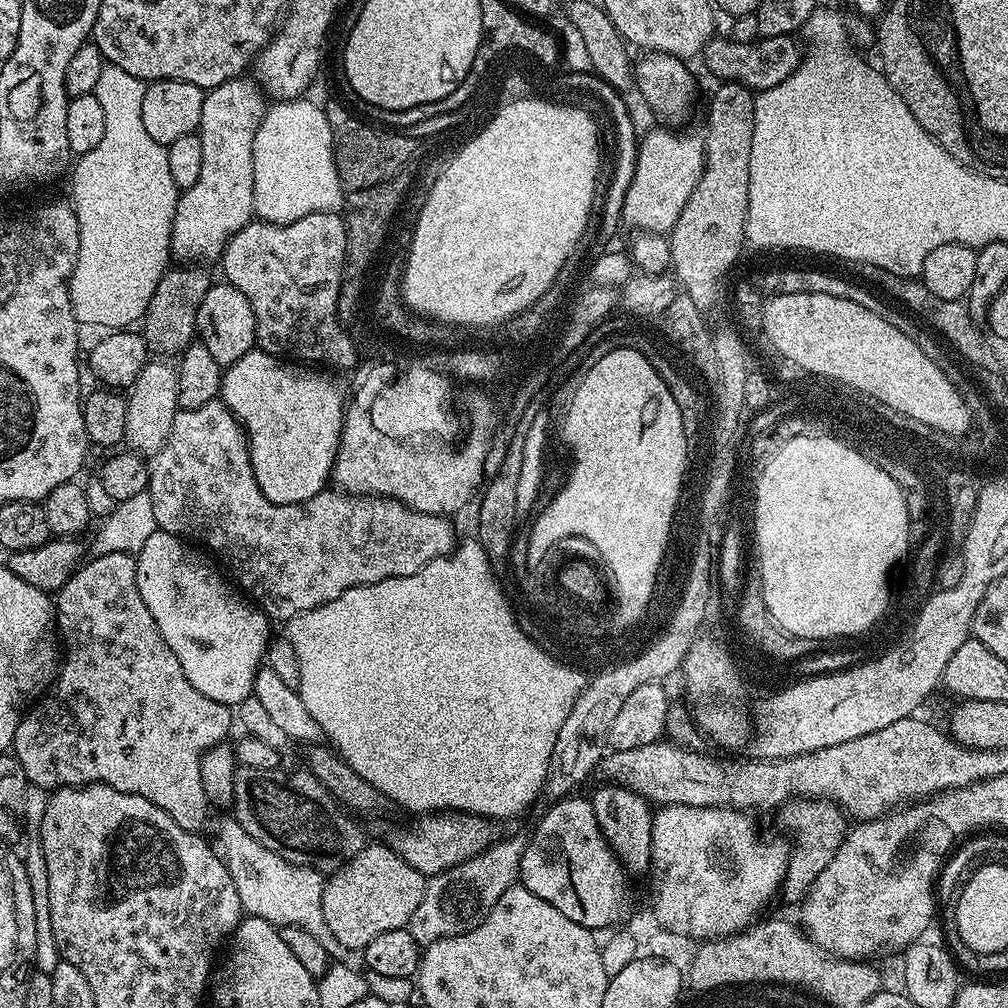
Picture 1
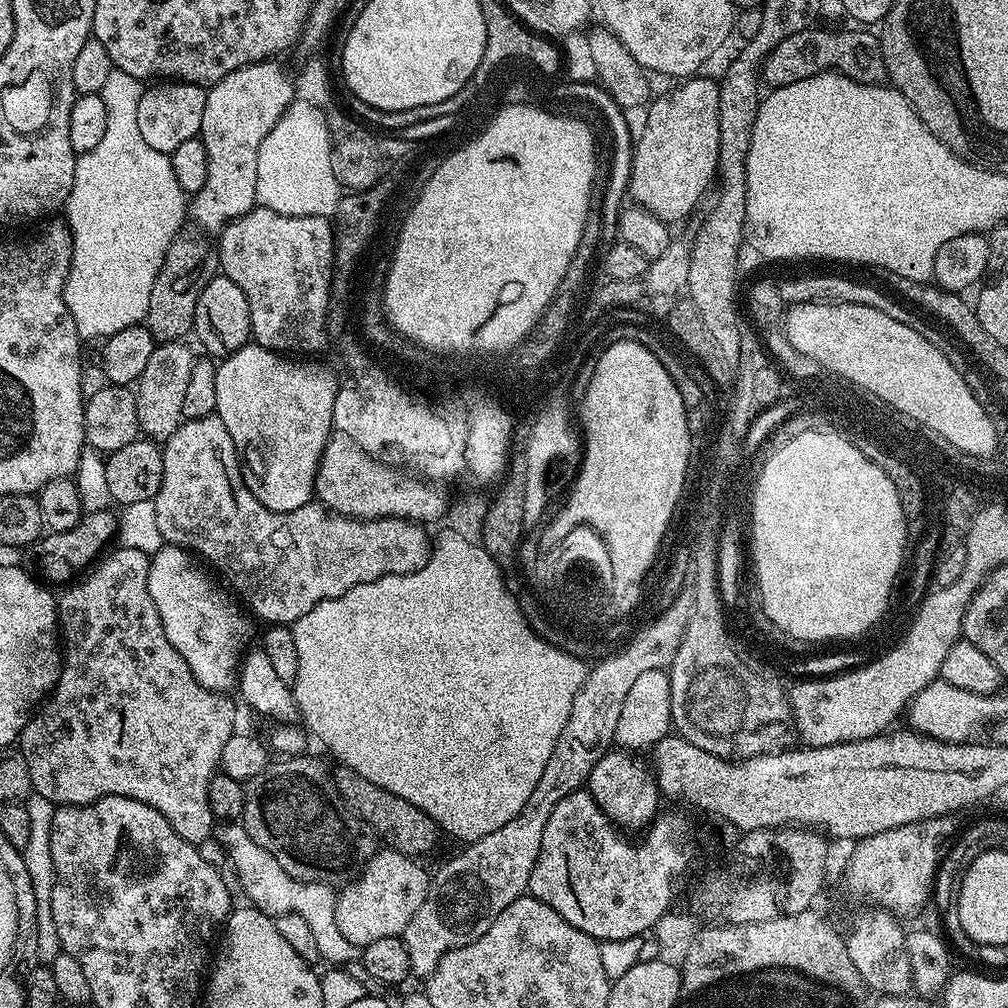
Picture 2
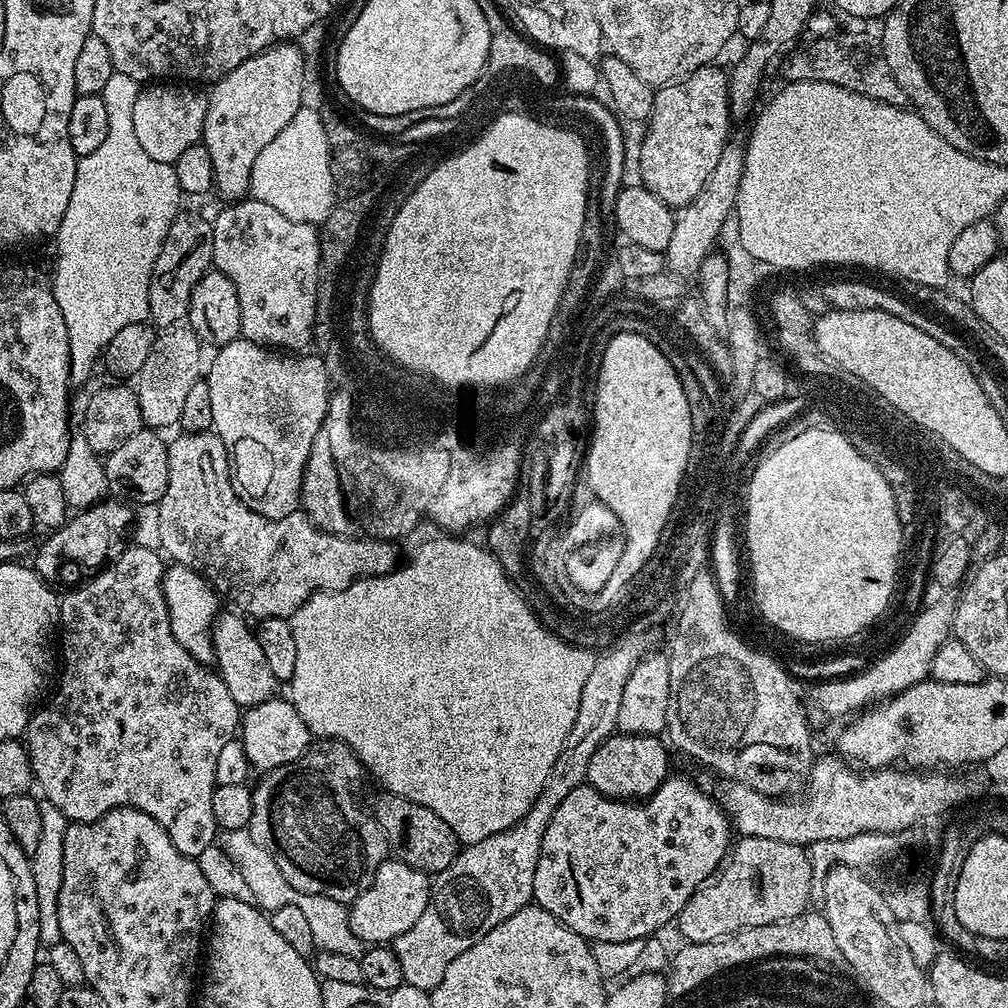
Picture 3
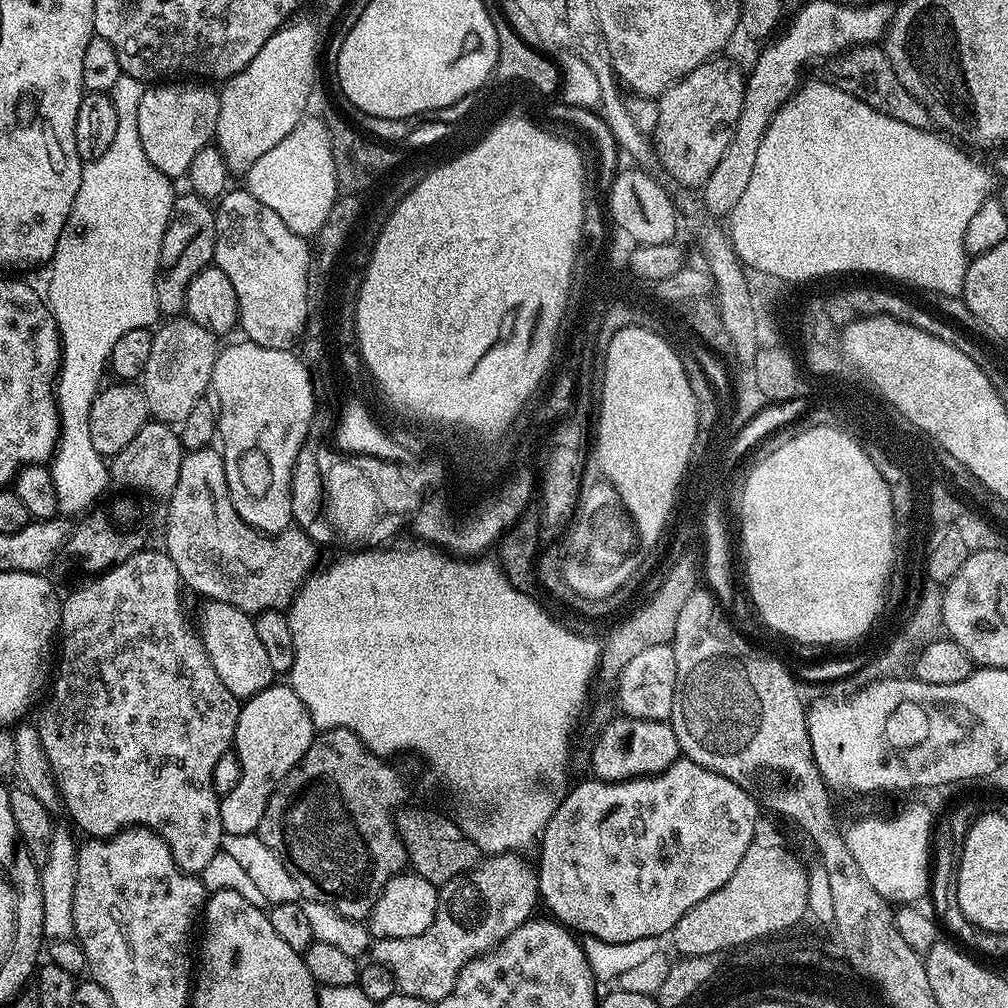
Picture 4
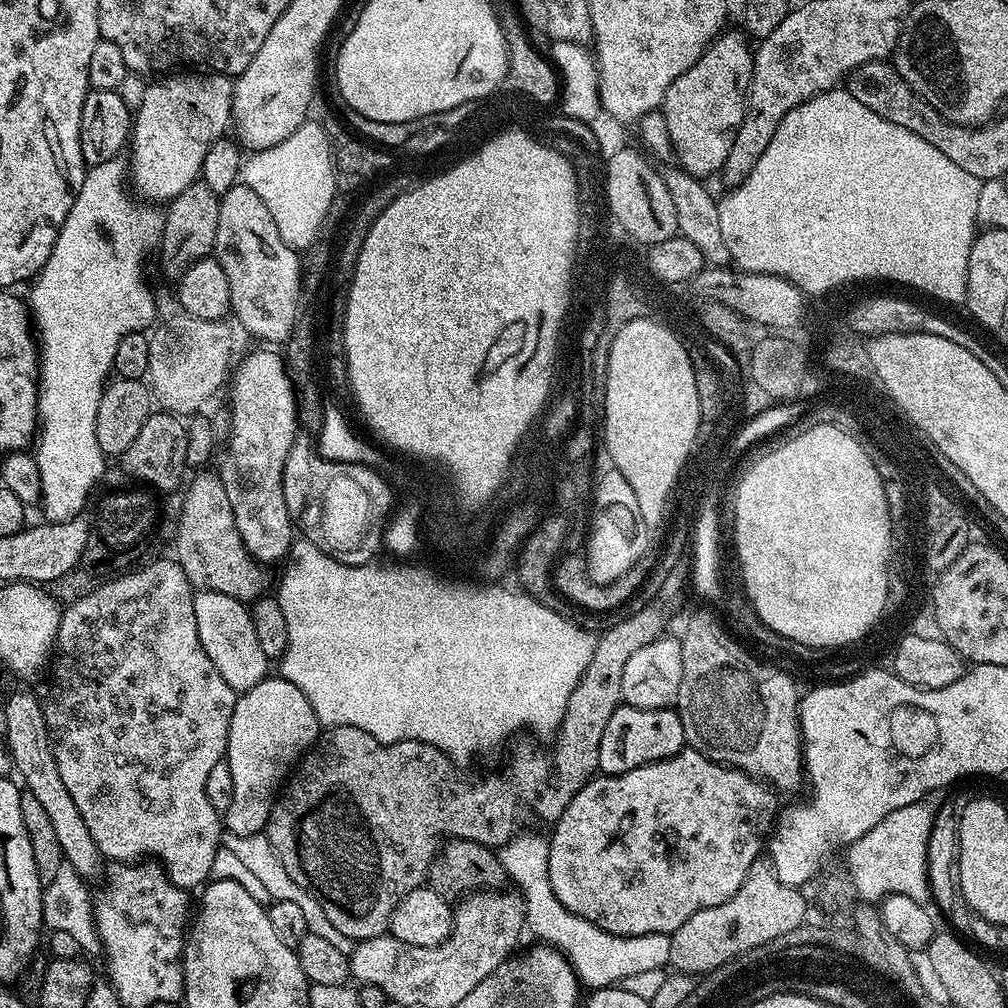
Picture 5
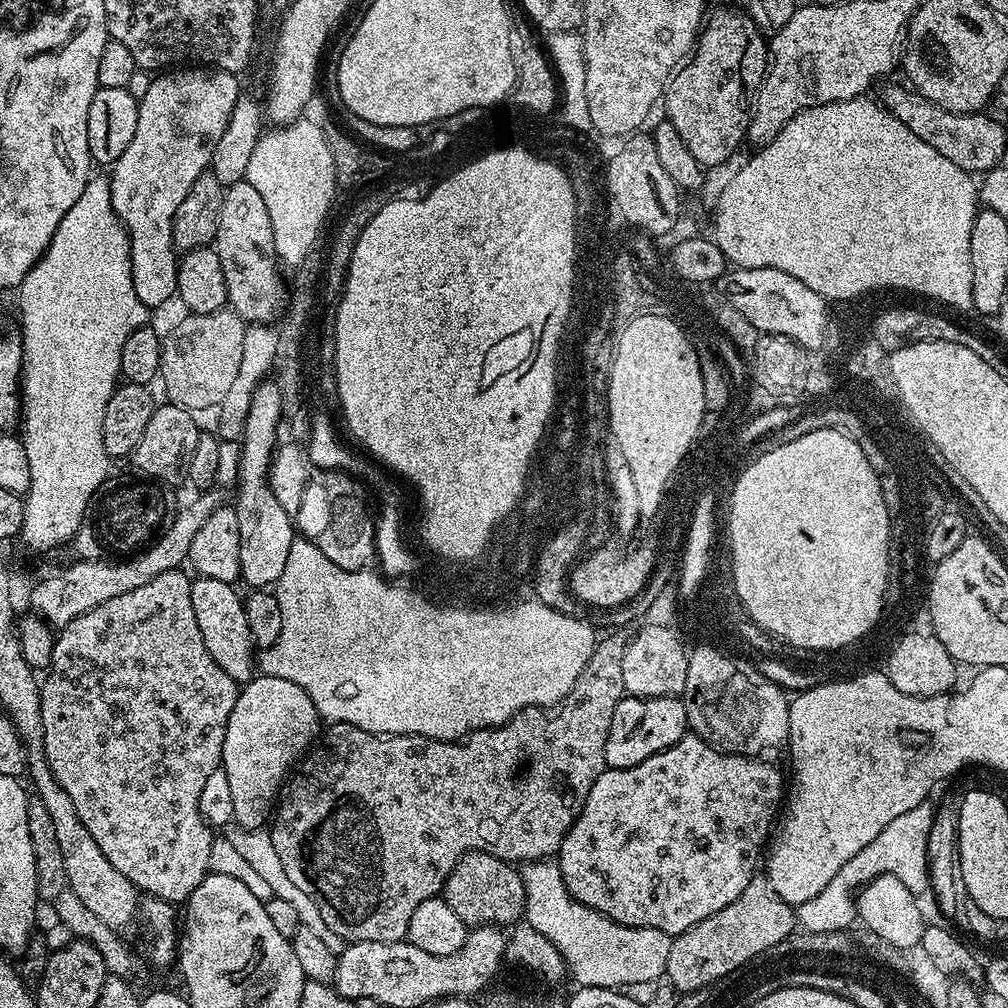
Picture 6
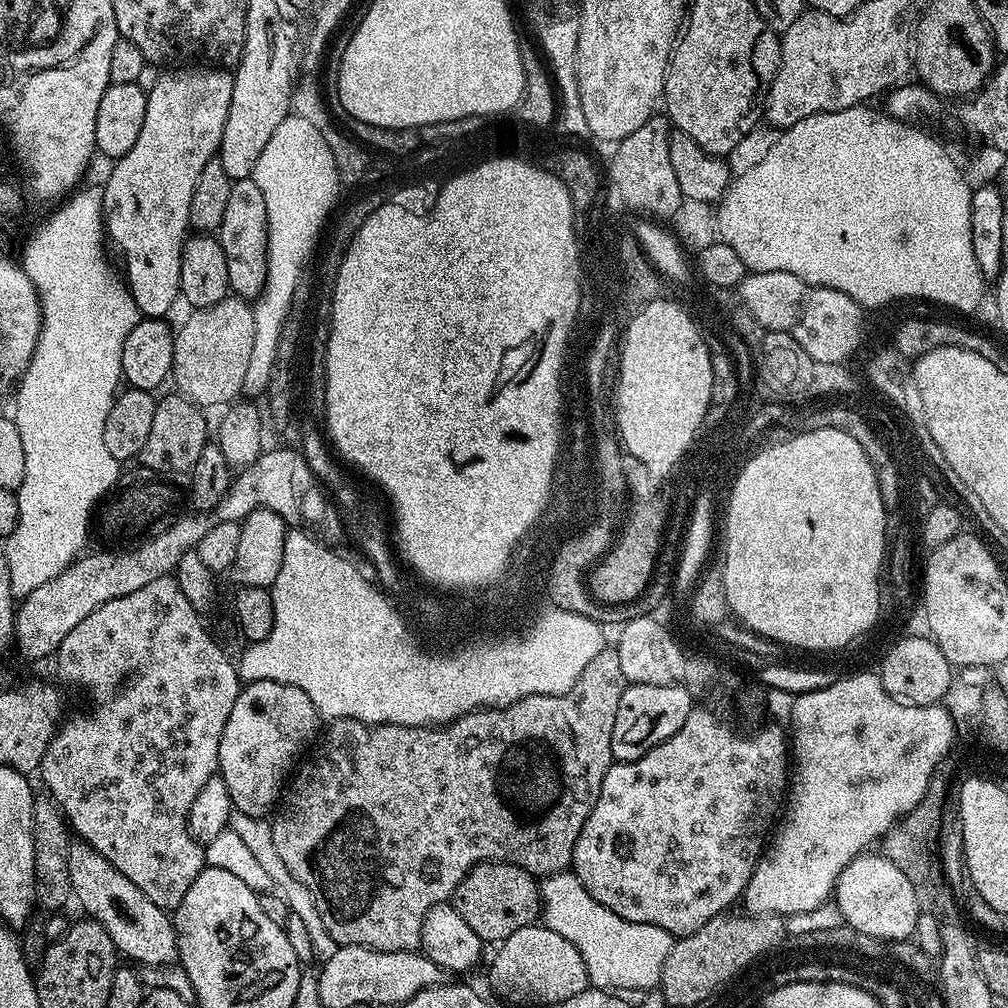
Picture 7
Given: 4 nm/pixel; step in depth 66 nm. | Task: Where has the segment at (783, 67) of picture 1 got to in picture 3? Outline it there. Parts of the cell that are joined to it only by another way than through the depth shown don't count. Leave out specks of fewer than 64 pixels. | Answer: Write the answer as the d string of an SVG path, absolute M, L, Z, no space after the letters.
M840 30L831 36L818 36L809 41L809 44L801 43L793 47L783 57L785 81L830 82L851 92L866 94L866 98L874 98L878 102L898 105L905 103L902 86L898 86L890 70L890 62L886 62L884 45L877 37L875 40L868 32Z

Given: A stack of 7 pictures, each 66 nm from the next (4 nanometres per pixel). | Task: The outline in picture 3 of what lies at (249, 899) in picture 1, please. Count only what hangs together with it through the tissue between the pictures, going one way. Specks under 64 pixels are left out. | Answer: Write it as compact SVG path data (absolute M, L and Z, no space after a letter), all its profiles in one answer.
M247 828L229 832L221 831L218 843L220 849L228 853L234 866L238 866L238 870L242 870L242 878L246 878L250 891L254 893L256 904L261 909L271 910L278 906L298 906L298 910L302 910L302 914L306 914L306 919L310 921L310 930L314 930L314 942L319 951L344 954L348 958L358 961L364 957L366 945L363 940L358 938L358 934L354 934L354 930L350 930L348 908L334 898L315 896L294 890L294 886L290 886L290 882L286 882L282 870L278 870L278 862L274 862L274 858L270 854L266 854L266 850L262 850L262 846L258 846L258 842L254 842L254 838L250 838Z

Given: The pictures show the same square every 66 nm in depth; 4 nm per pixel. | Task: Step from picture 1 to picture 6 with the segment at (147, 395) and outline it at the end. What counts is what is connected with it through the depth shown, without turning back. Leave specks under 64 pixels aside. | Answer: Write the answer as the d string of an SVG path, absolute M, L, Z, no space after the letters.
M221 310L207 316L206 314L188 314L185 320L180 320L168 336L163 337L160 346L160 375L159 383L164 383L164 392L171 403L179 408L187 408L193 413L200 414L203 408L215 409L226 398L234 378L238 375L238 366L242 362L242 338L246 321L231 310Z

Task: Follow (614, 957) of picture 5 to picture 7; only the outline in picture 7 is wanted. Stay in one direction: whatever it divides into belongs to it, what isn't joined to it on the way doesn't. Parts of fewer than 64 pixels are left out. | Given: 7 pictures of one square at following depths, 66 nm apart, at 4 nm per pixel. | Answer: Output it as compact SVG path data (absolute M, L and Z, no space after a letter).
M572 871L545 877L541 881L541 917L545 926L574 944L587 964L589 983L615 992L655 989L669 956L674 938L668 931L649 923L632 923L602 906Z

